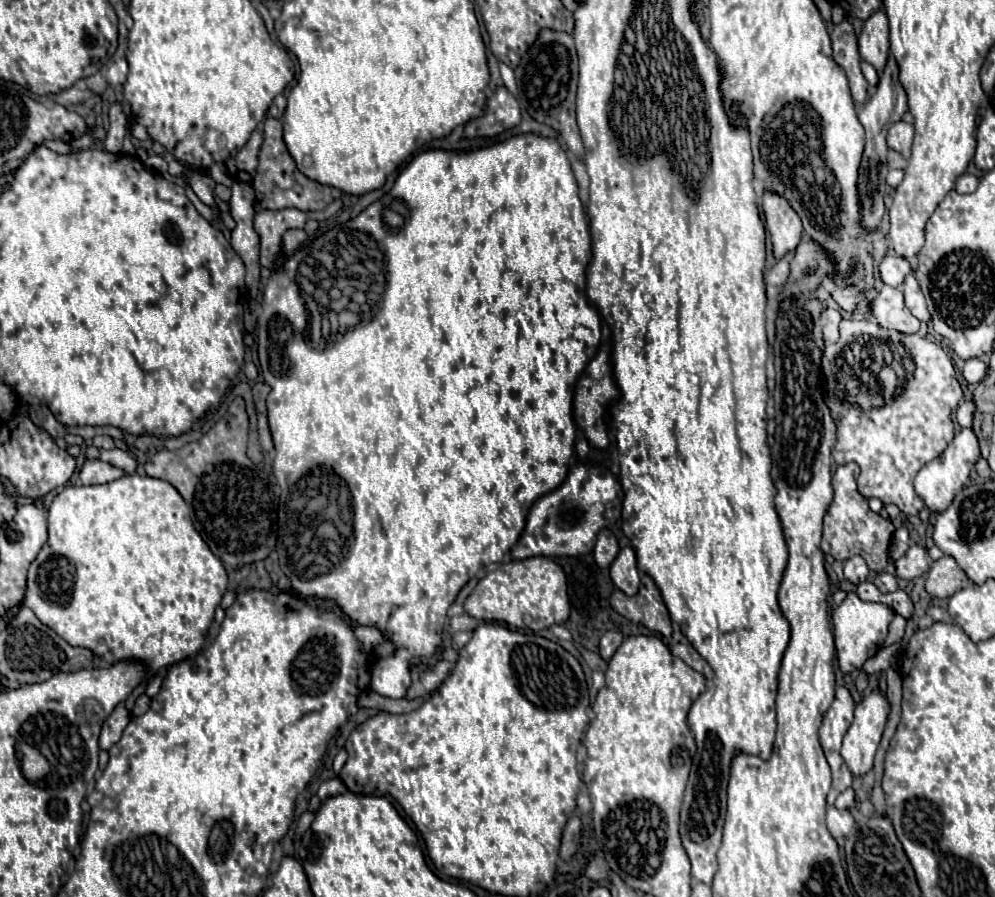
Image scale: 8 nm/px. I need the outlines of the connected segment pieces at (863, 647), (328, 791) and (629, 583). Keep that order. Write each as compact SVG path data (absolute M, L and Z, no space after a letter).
M849 593L847 599L839 607L835 607L831 617L833 617L833 635L835 635L839 667L843 673L851 673L859 671L863 663L883 647L887 637L887 625L893 619L893 611L883 603L861 601L857 593Z
M332 778L324 781L317 791L319 799L323 802L333 795L343 794L347 791L345 784L340 778Z
M623 547L615 561L611 563L611 579L613 583L627 595L637 595L639 589L639 573L633 547Z

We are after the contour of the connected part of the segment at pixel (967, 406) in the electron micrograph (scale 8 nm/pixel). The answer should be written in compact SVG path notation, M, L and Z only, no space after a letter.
M963 401L963 403L957 407L957 423L959 423L961 427L971 427L973 411L975 411L973 401Z

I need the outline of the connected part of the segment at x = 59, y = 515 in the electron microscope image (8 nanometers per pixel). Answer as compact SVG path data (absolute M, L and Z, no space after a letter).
M123 475L121 479L115 479L105 485L91 485L91 487L77 487L67 485L63 491L59 491L49 507L49 539L47 547L39 551L35 561L29 567L27 577L27 591L23 605L29 607L37 619L51 627L57 635L61 635L69 645L75 647L87 647L107 663L117 663L123 659L135 659L143 661L147 665L147 677L167 665L173 665L185 657L193 657L201 651L205 641L205 631L209 629L215 609L221 603L221 597L227 589L227 573L223 563L211 553L207 543L201 539L201 535L195 531L191 521L191 507L183 501L179 491L163 479L155 477L141 477L141 475Z

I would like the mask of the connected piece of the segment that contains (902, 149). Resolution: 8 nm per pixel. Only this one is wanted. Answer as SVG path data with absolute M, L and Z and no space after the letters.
M893 123L887 135L887 145L895 151L899 151L905 159L911 155L911 143L913 143L913 125L909 123Z

